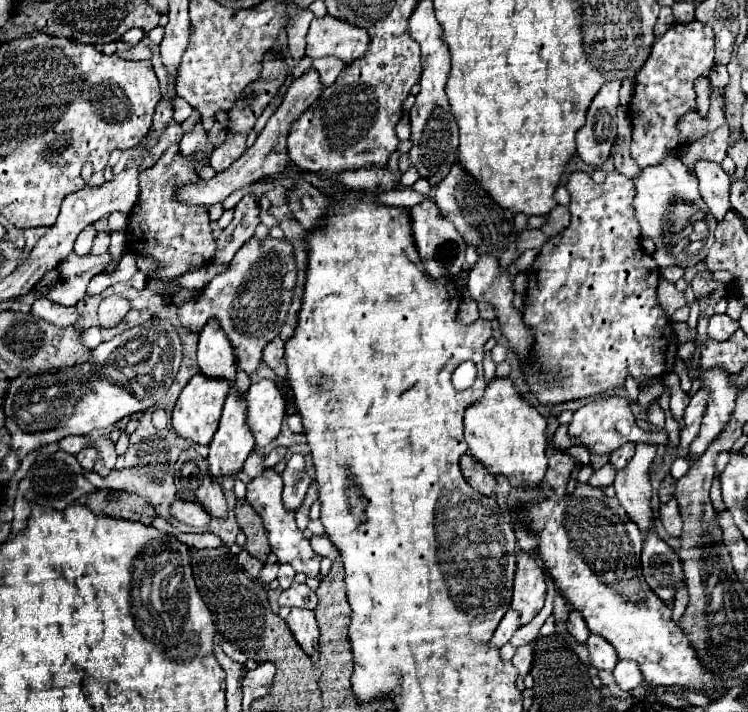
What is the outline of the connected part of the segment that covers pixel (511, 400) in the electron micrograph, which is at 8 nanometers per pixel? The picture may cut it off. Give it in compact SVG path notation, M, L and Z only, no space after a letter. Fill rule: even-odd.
M495 376L487 382L483 398L465 412L465 440L469 454L489 468L491 474L503 474L511 484L537 484L547 470L545 418L517 390L511 378Z

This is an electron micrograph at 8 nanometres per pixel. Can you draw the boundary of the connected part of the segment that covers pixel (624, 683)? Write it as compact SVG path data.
M621 660L615 666L613 678L621 690L633 690L643 682L643 676L639 674L639 666L635 662L625 662L625 660Z

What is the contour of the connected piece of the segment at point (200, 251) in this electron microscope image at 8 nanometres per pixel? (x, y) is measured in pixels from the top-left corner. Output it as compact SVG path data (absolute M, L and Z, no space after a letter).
M173 144L165 150L165 154L147 170L139 172L139 200L133 206L128 216L126 233L126 247L137 256L147 256L151 260L157 262L157 272L153 272L153 276L157 276L163 284L165 290L157 292L163 296L173 296L177 294L181 288L175 286L175 280L179 276L183 276L185 272L193 270L193 268L203 268L211 262L211 256L215 256L215 238L211 232L211 220L209 220L209 212L207 206L193 206L193 204L183 204L175 192L179 192L179 188L183 184L193 184L195 180L201 180L197 174L197 164L199 160L195 156L183 156L179 152L179 144Z

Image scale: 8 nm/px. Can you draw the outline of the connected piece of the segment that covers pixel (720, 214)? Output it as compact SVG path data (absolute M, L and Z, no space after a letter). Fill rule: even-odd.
M697 160L695 162L695 176L699 178L699 192L703 200L707 202L711 214L717 220L723 220L727 210L731 208L729 204L729 174L711 160Z

